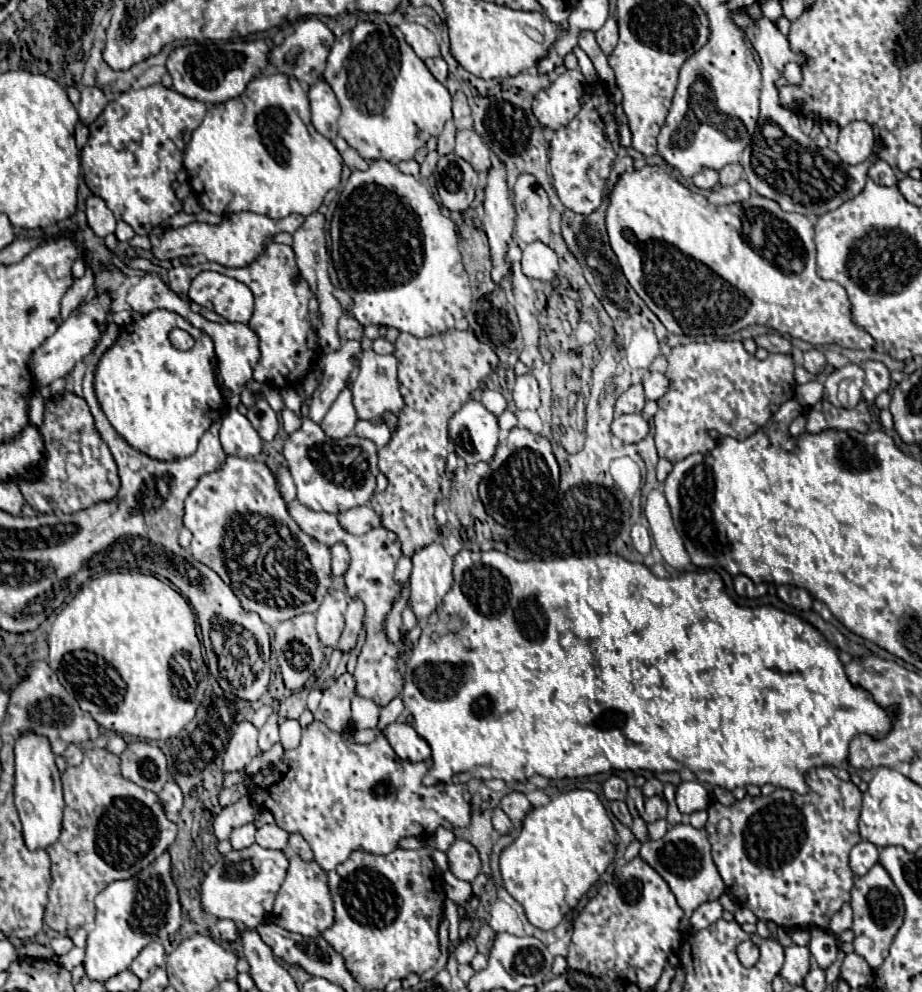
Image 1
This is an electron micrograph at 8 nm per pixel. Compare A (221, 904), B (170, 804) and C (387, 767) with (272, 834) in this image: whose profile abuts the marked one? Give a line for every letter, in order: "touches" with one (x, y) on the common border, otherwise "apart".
A: touches (269, 847)
B: apart
C: touches (281, 827)

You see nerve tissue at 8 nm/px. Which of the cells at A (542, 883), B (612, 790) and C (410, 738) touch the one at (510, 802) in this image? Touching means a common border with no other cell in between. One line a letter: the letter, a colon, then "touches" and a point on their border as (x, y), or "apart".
A: touches (524, 818)
B: apart
C: apart

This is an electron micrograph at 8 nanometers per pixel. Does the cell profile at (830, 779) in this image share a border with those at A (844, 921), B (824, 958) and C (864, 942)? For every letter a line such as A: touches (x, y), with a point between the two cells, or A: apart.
A: touches (835, 913)
B: touches (818, 927)
C: touches (851, 889)

